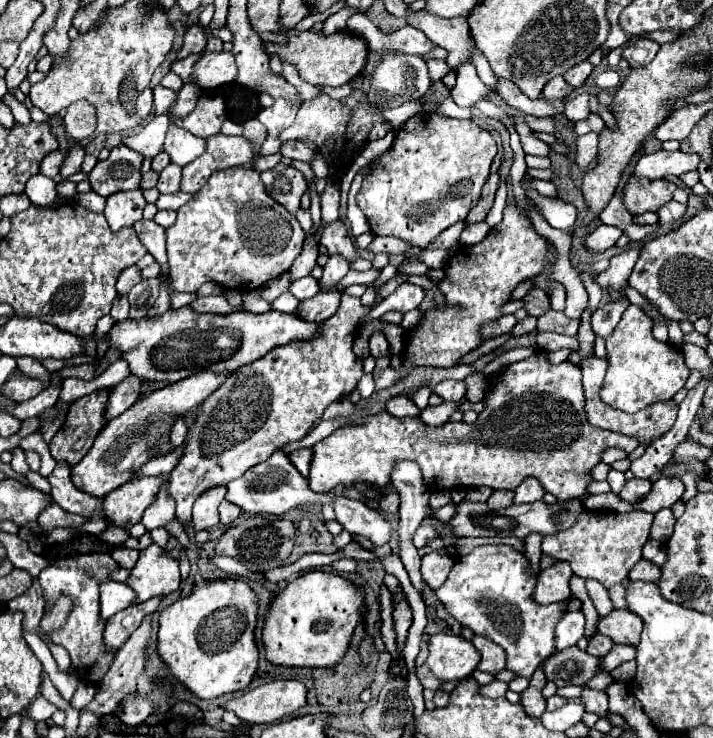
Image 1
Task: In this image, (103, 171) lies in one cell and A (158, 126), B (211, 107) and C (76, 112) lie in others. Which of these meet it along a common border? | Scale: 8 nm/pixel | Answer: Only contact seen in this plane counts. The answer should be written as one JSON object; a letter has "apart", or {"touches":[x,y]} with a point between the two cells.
{"A":{"touches":[134,150]},"B":"apart","C":"apart"}

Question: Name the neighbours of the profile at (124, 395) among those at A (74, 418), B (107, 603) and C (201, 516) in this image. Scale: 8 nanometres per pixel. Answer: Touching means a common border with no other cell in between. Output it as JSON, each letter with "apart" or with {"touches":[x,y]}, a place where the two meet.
{"A":{"touches":[106,406]},"B":"apart","C":"apart"}

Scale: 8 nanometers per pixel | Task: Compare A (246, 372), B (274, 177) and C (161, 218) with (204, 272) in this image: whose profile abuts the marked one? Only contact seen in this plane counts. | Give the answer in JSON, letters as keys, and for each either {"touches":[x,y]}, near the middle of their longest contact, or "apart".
{"A":"apart","B":{"touches":[272,197]},"C":{"touches":[173,222]}}

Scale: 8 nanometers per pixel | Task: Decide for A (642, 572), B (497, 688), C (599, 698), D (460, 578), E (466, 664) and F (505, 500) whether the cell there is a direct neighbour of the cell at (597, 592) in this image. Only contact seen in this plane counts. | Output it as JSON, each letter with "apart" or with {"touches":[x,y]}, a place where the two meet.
{"A":"apart","B":"apart","C":"apart","D":"apart","E":"apart","F":"apart"}

